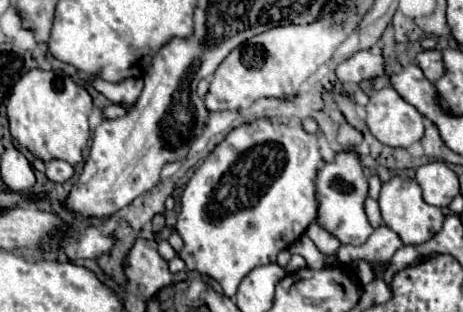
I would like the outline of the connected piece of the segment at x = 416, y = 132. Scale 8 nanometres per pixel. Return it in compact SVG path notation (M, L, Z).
M392 87L374 91L366 105L366 125L372 135L390 147L410 147L424 135L422 115Z

